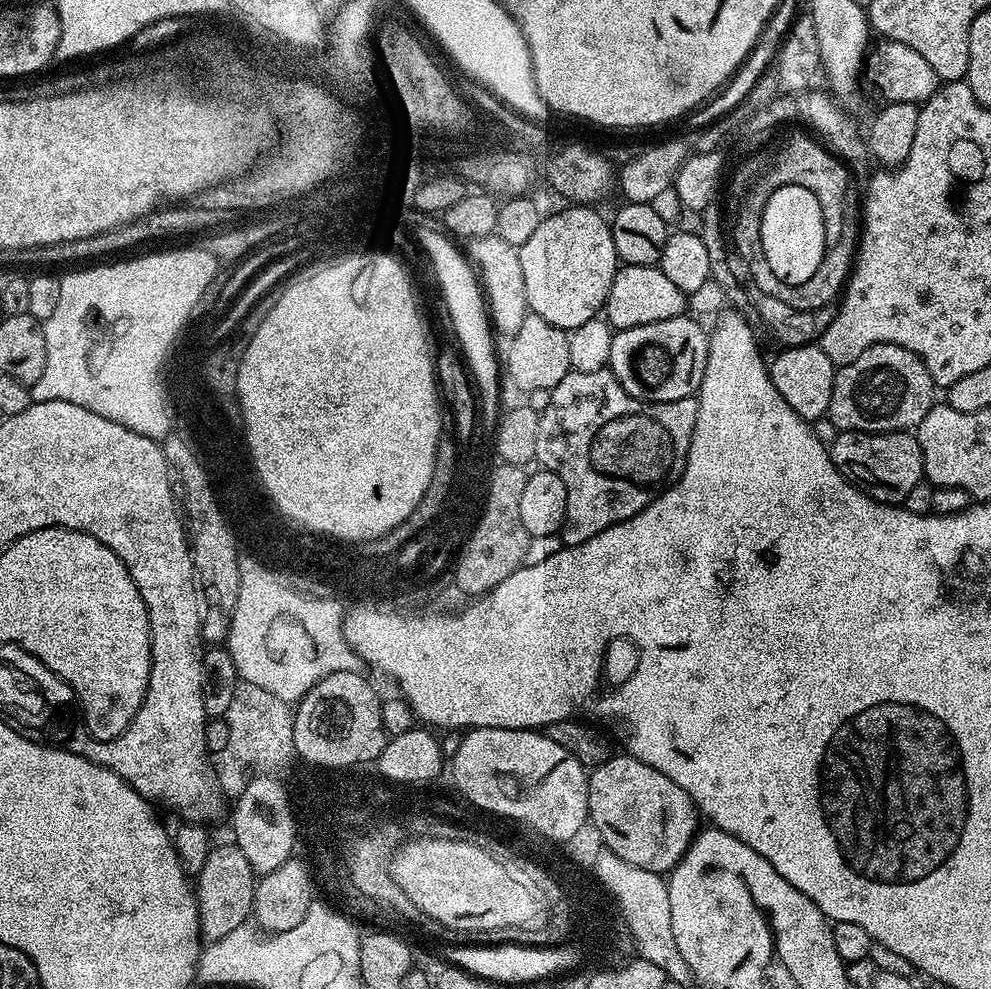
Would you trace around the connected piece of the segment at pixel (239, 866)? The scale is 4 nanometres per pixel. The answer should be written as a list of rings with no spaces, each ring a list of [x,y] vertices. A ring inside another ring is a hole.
[[[235,844],[215,845],[209,852],[202,870],[196,876],[194,888],[200,916],[201,935],[212,943],[221,940],[251,917],[253,894],[256,892],[256,873],[245,854]]]

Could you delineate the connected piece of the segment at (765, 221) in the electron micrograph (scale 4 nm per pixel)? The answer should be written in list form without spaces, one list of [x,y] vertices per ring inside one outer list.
[[[787,184],[771,189],[764,204],[764,213],[760,216],[760,251],[766,254],[766,261],[775,277],[788,285],[809,282],[822,266],[828,247],[822,206],[818,206],[818,198],[814,198],[806,186]]]

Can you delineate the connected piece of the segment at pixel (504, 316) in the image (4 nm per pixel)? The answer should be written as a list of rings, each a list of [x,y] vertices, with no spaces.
[[[498,234],[483,236],[467,241],[466,256],[474,265],[478,283],[486,297],[486,311],[493,329],[497,333],[505,332],[508,338],[514,337],[530,314],[526,298],[526,278],[522,274],[517,245],[506,242]]]

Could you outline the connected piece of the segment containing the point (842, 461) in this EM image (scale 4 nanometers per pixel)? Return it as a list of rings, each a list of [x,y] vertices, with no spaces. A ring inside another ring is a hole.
[[[911,431],[841,432],[830,445],[836,469],[857,486],[876,492],[897,492],[904,498],[925,479],[922,446]]]

